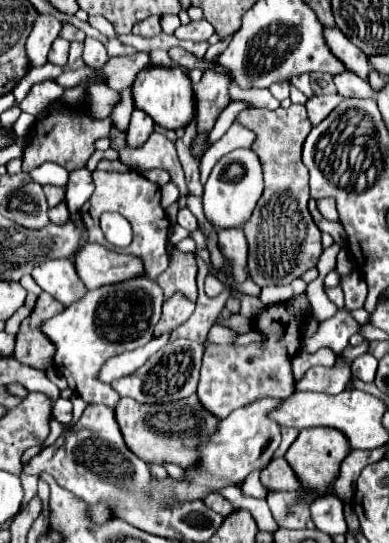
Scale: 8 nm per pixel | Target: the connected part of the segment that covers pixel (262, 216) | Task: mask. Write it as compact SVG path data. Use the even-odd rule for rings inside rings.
M291 104L287 110L247 108L237 114L235 122L255 132L251 150L259 156L265 176L265 192L259 198L249 224L243 228L249 242L249 278L259 288L291 284L305 270L315 268L323 252L321 232L307 210L309 172L301 162L301 146L311 132L307 110L297 104Z

